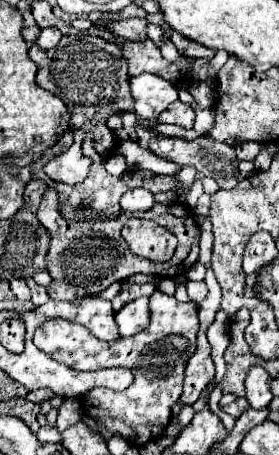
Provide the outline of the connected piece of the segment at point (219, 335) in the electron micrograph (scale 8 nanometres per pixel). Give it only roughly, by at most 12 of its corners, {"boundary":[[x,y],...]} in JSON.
{"boundary":[[216,312],[206,336],[216,364],[216,384],[226,372],[222,356],[228,348],[228,316]]}

